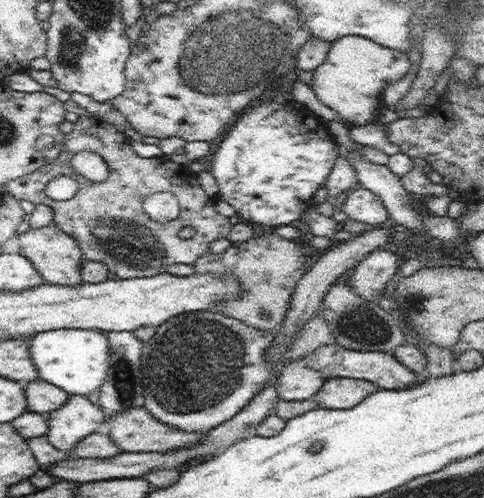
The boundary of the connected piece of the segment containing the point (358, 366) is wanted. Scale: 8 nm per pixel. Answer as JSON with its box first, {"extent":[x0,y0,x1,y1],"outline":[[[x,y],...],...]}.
{"extent":[278,342,421,401],"outline":[[[334,342],[322,345],[313,353],[290,361],[284,366],[279,374],[278,396],[285,401],[312,399],[322,385],[334,377],[369,380],[379,388],[388,390],[402,390],[421,381],[420,376],[411,368],[406,368],[392,352],[350,350]]]}

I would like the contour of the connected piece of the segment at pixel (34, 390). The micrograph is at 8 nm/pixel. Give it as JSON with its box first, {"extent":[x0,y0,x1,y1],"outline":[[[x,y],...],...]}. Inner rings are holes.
{"extent":[25,377,70,414],"outline":[[[38,377],[36,380],[25,384],[25,397],[27,410],[48,414],[58,410],[70,395],[55,384],[50,384]]]}

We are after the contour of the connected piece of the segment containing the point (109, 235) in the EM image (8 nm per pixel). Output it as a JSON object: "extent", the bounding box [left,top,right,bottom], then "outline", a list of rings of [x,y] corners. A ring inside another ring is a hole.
{"extent":[6,115,232,279],"outline":[[[80,115],[74,123],[74,130],[65,135],[65,140],[66,144],[56,161],[9,181],[6,187],[18,201],[50,206],[55,213],[54,225],[78,243],[86,260],[102,262],[119,279],[145,278],[167,273],[169,266],[176,263],[193,265],[197,258],[209,251],[210,242],[229,238],[232,222],[216,212],[217,197],[210,197],[204,192],[198,184],[197,175],[188,166],[176,164],[164,156],[138,156],[132,149],[132,139],[124,136],[113,124],[94,116]],[[84,151],[96,152],[105,160],[108,179],[104,183],[94,183],[78,176],[72,168],[74,154]],[[62,175],[78,180],[78,191],[71,200],[52,200],[44,189],[52,179]],[[155,192],[171,192],[176,196],[181,212],[175,220],[161,224],[144,212],[142,201]],[[184,226],[192,226],[196,234],[190,239],[180,238],[178,231]]]}

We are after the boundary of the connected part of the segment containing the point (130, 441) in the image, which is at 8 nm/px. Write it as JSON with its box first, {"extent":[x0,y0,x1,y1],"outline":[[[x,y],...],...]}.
{"extent":[106,406,207,452],"outline":[[[139,406],[114,413],[112,418],[106,418],[110,425],[109,435],[114,444],[124,452],[168,452],[195,445],[207,432],[184,432],[158,421],[146,407]]]}

